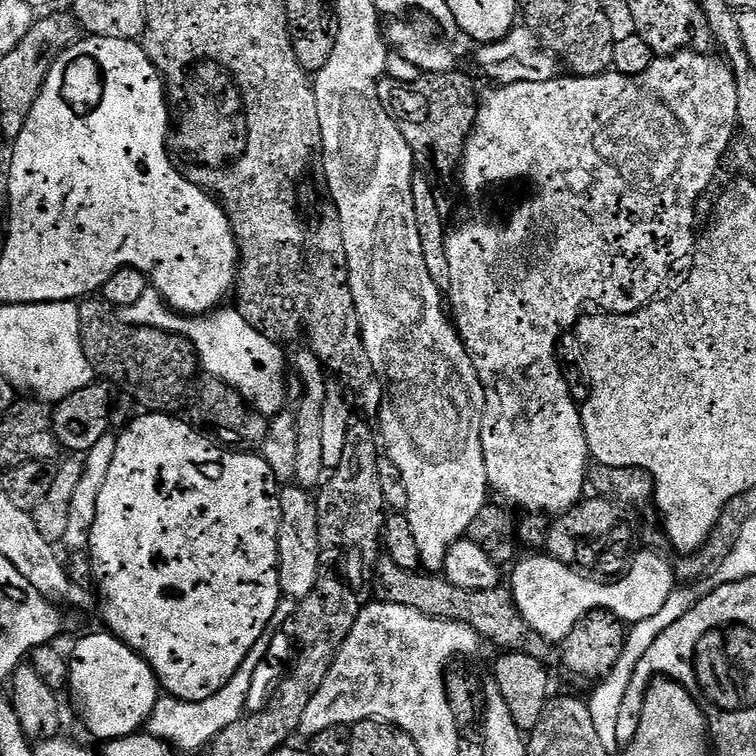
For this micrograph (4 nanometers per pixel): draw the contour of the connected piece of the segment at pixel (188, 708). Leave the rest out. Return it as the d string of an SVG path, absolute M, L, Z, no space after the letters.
M287 598L281 599L279 606L275 610L274 618L268 623L267 630L263 632L261 638L254 644L250 654L244 659L242 667L236 671L234 678L218 694L204 699L202 703L186 703L169 696L159 698L151 718L148 719L146 725L147 733L158 737L164 743L171 745L173 749L178 748L186 752L192 752L200 749L202 746L207 747L226 726L233 725L234 722L243 719L254 672L260 665L260 662L266 658L275 634L280 632L285 627L285 624L291 621L293 613L296 612L296 605L295 601Z

